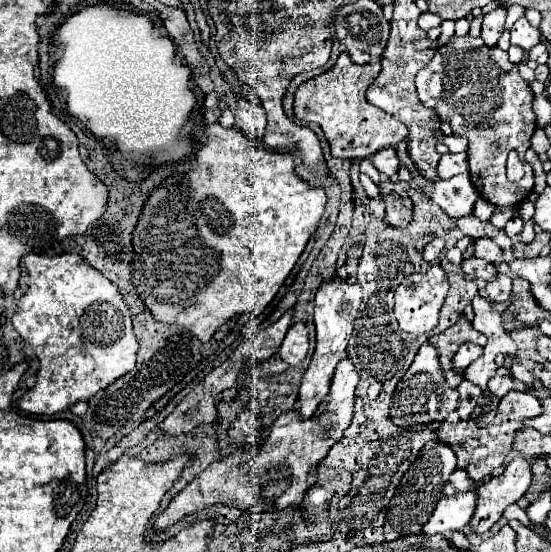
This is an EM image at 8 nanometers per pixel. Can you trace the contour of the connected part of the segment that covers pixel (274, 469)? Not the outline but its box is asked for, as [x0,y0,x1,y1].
[155,357,359,531]

